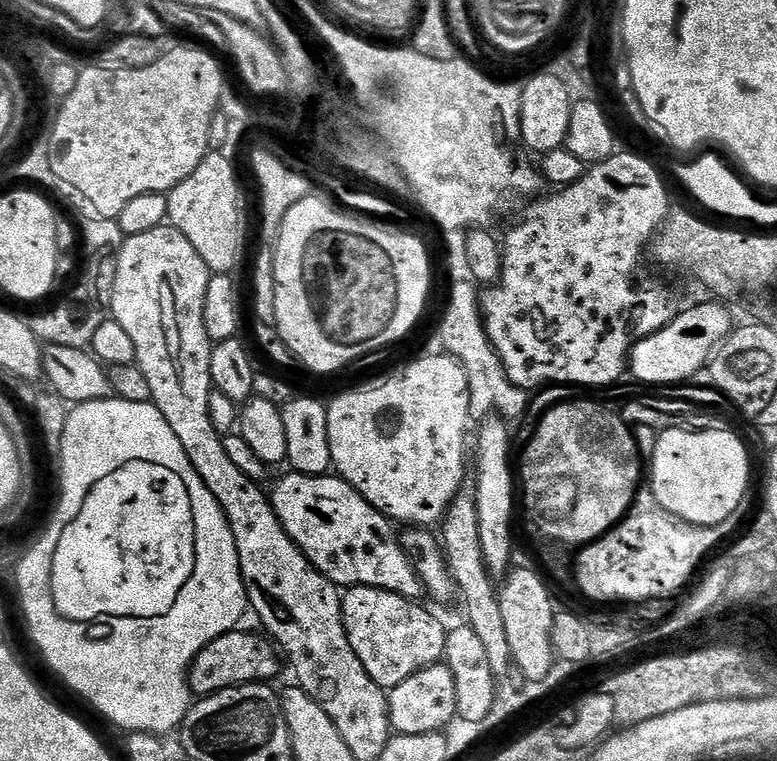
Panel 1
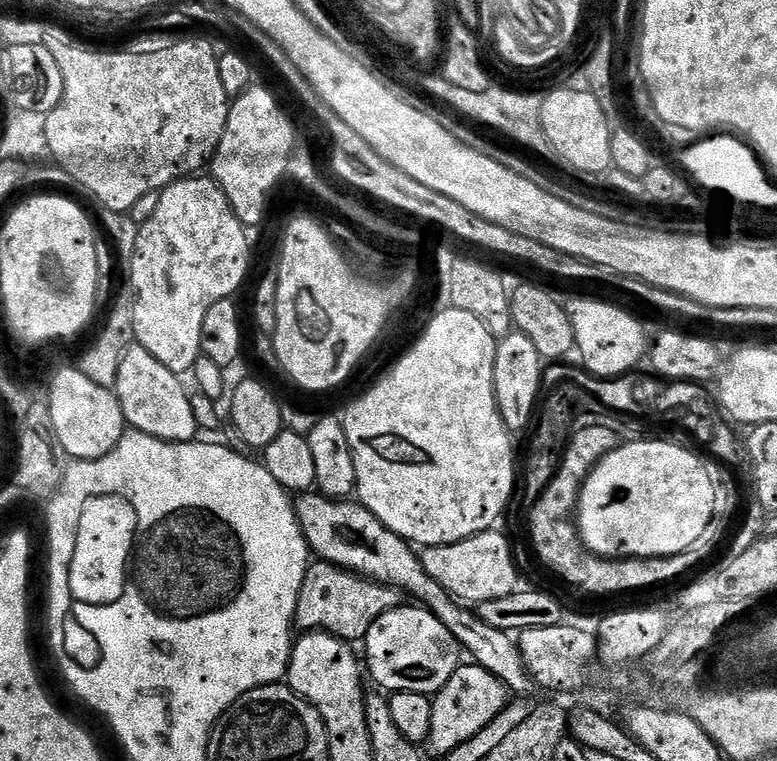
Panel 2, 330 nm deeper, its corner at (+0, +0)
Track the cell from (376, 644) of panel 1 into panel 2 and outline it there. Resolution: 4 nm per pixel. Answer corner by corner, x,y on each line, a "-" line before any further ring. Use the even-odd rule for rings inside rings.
401,606
382,614
378,618
378,622
374,622
374,626
370,626
370,630
364,635
362,647
365,652
363,655
366,657
366,672
371,683
373,680
374,683
381,684
386,690
385,693
413,692
431,697
440,692
442,686
446,686
446,682
450,682
450,678
460,667
462,649
460,643
454,638
454,634
450,634
450,630
446,630
446,626
433,612
423,606
408,607

